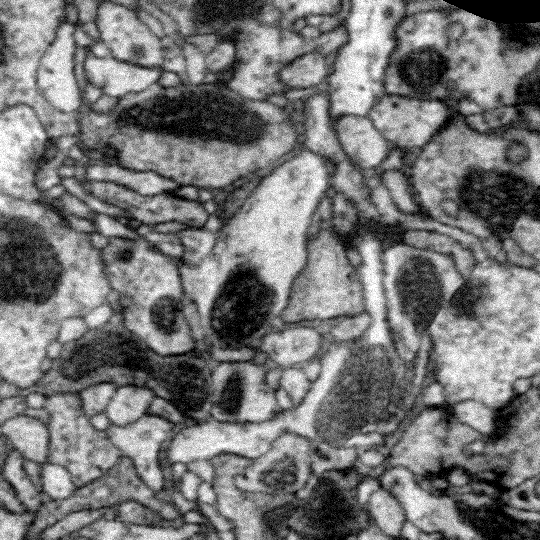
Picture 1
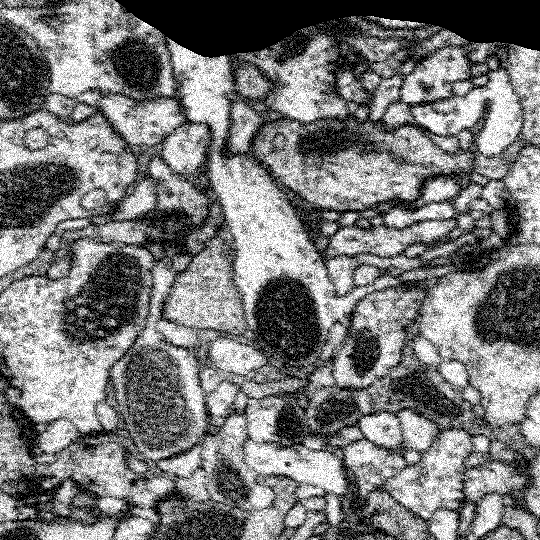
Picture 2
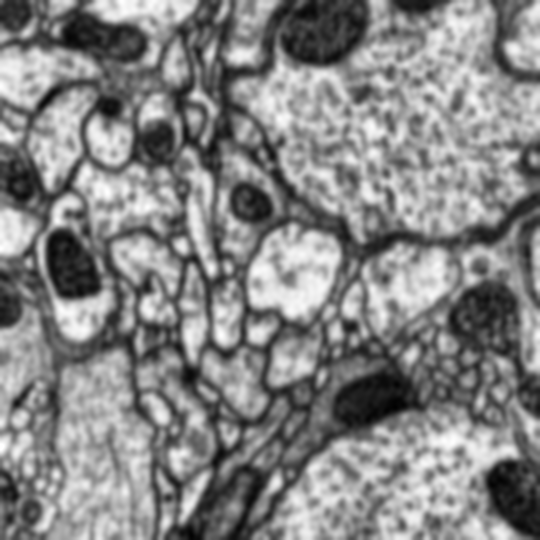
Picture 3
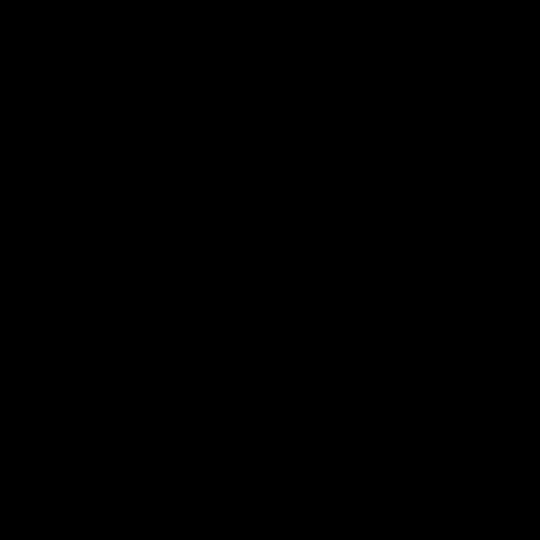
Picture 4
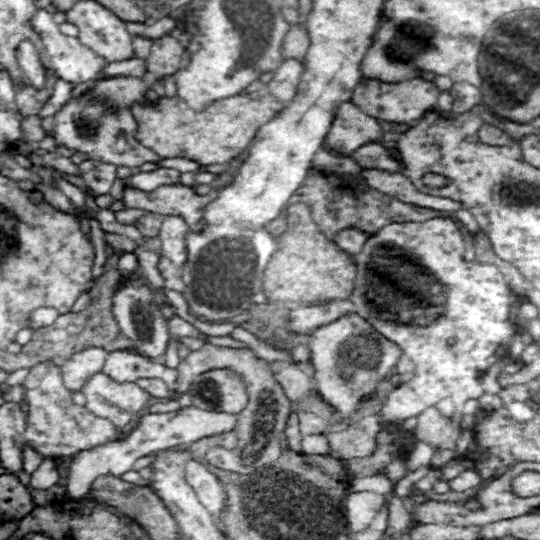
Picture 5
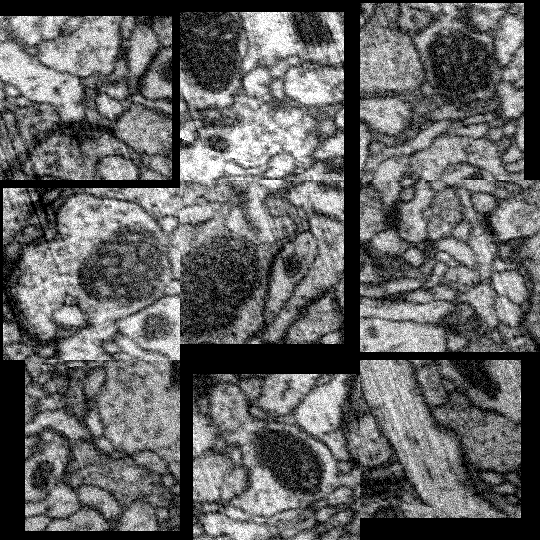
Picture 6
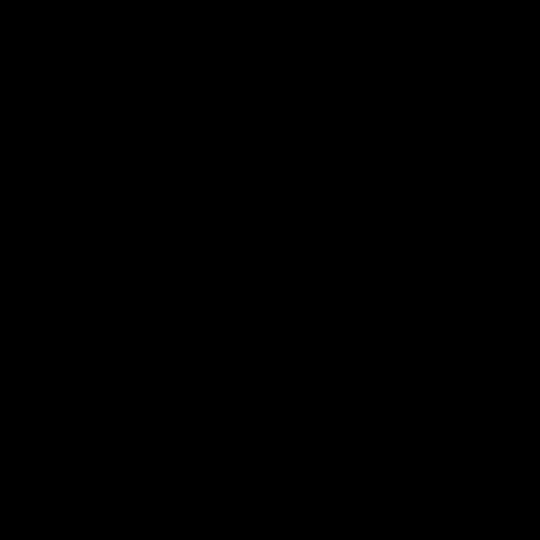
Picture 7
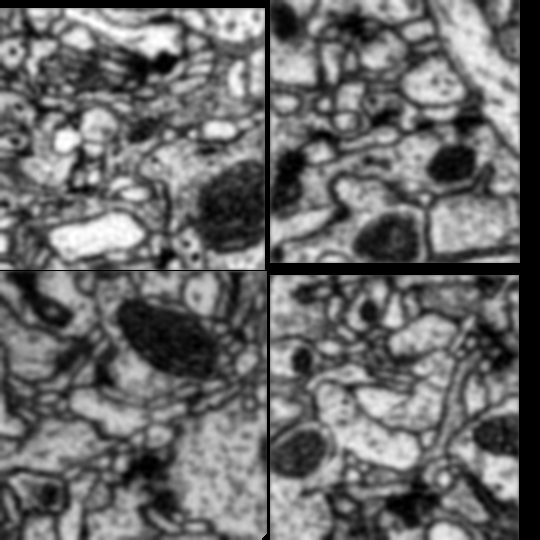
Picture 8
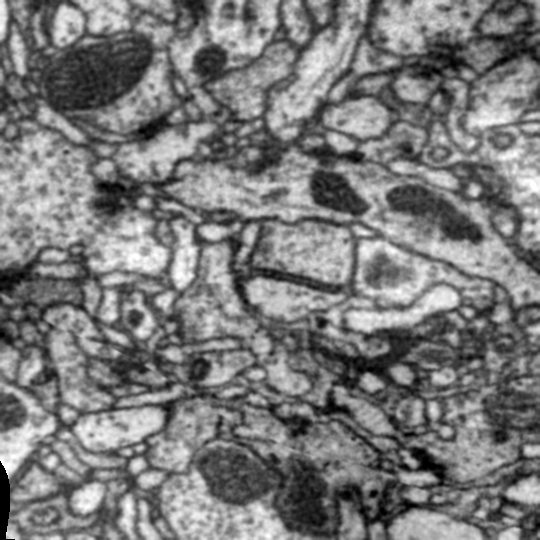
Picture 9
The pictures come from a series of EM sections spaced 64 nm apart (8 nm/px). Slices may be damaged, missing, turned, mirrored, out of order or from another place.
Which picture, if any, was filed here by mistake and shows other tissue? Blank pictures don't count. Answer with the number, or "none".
3

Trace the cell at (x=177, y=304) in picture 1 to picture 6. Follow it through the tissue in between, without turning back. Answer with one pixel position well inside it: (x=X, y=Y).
(x=49, y=462)

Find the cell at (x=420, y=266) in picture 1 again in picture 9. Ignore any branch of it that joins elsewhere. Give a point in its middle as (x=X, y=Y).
(x=388, y=275)

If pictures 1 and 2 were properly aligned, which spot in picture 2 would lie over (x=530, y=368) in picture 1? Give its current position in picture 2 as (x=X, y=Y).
(x=13, y=378)

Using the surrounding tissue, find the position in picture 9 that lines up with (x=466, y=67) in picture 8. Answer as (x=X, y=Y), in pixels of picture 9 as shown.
(x=323, y=92)

